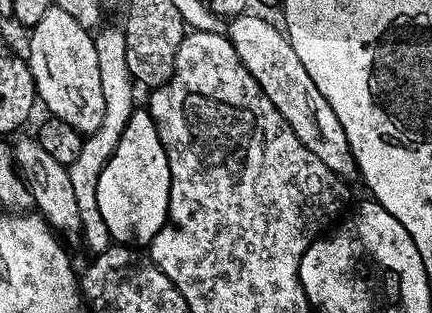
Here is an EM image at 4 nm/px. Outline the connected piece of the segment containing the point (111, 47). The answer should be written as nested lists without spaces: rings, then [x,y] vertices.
[[[119,25],[106,26],[95,35],[98,73],[102,75],[102,97],[106,100],[106,116],[102,116],[100,127],[93,134],[85,137],[82,152],[78,154],[78,159],[75,160],[74,164],[68,167],[70,182],[78,201],[82,238],[88,241],[88,246],[92,249],[92,252],[102,251],[111,243],[109,230],[98,212],[97,180],[106,160],[114,152],[116,142],[122,138],[122,128],[126,128],[126,120],[130,120],[134,109],[134,103],[132,103],[134,83],[130,68],[126,64],[126,40],[124,39],[123,29]]]

